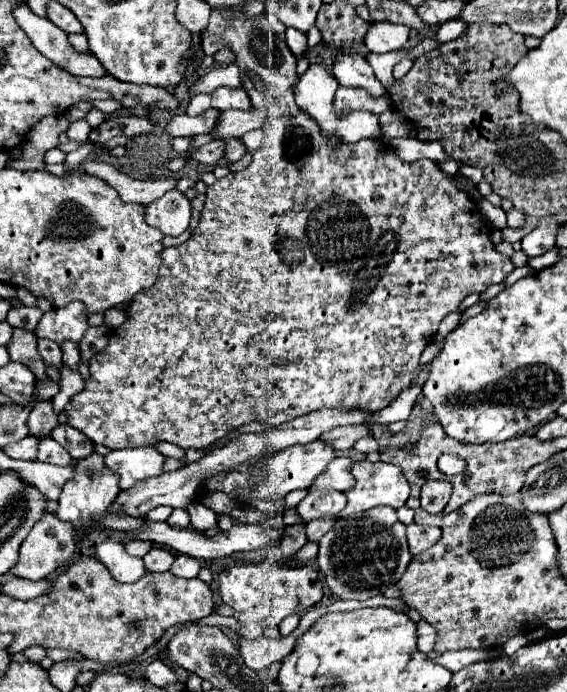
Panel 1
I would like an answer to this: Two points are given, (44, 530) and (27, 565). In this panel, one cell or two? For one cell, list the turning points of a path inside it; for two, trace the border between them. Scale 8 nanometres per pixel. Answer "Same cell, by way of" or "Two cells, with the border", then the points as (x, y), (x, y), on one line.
Same cell, by way of (38, 546)

